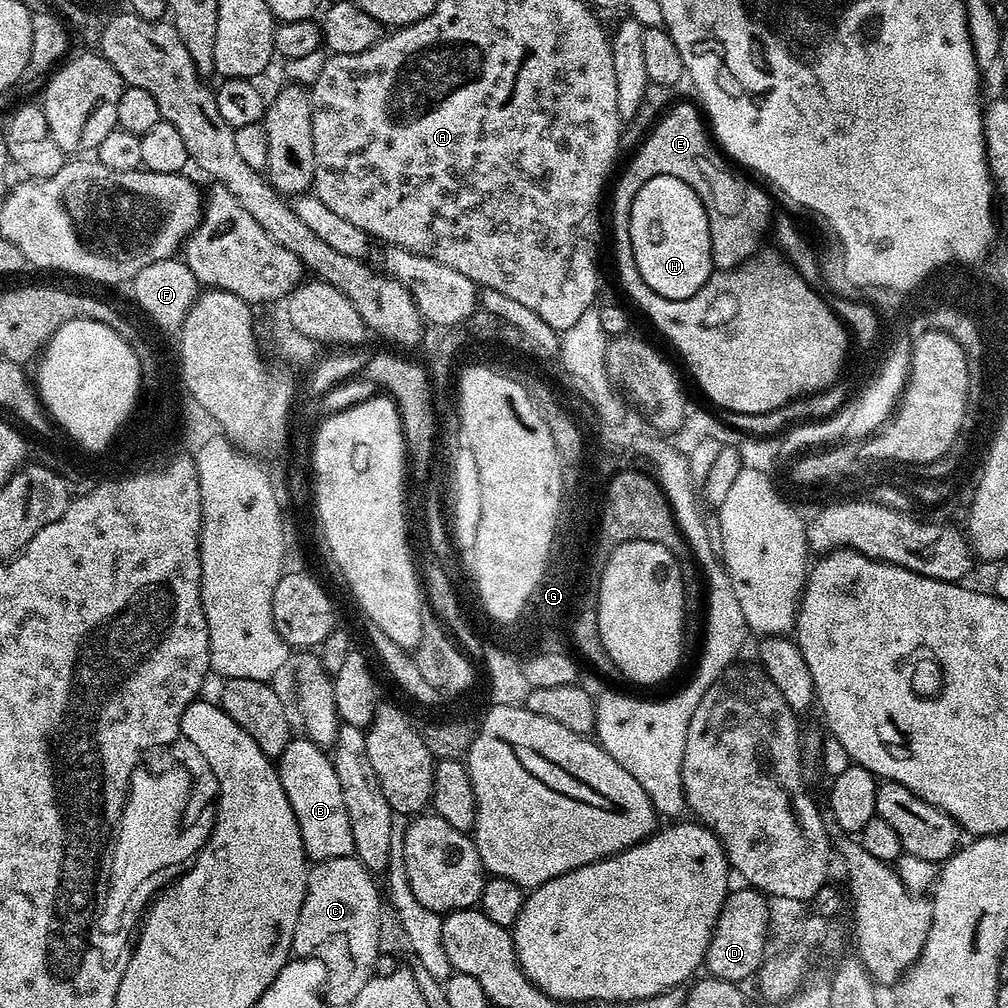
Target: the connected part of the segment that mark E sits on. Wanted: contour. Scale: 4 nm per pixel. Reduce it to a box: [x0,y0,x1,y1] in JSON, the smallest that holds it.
[627,104,714,178]

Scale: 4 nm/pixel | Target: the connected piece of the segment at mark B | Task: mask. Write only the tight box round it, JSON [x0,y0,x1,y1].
[278,738,356,861]

